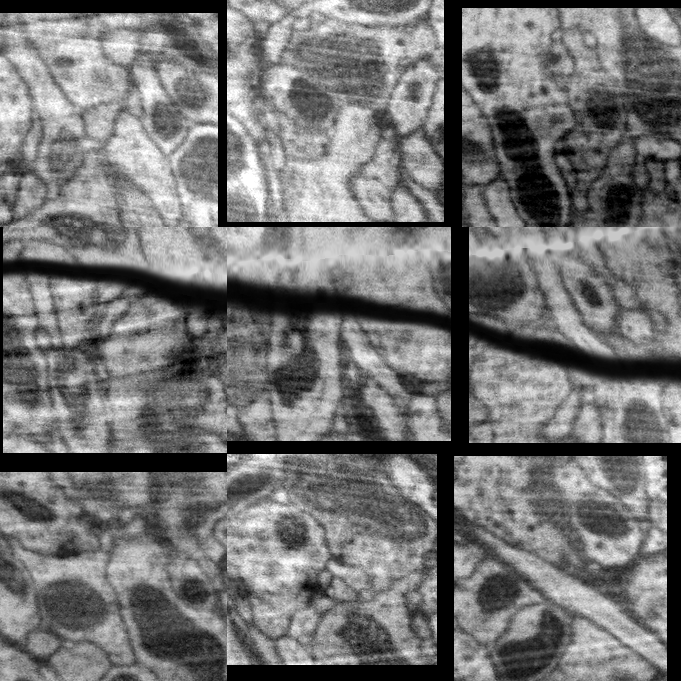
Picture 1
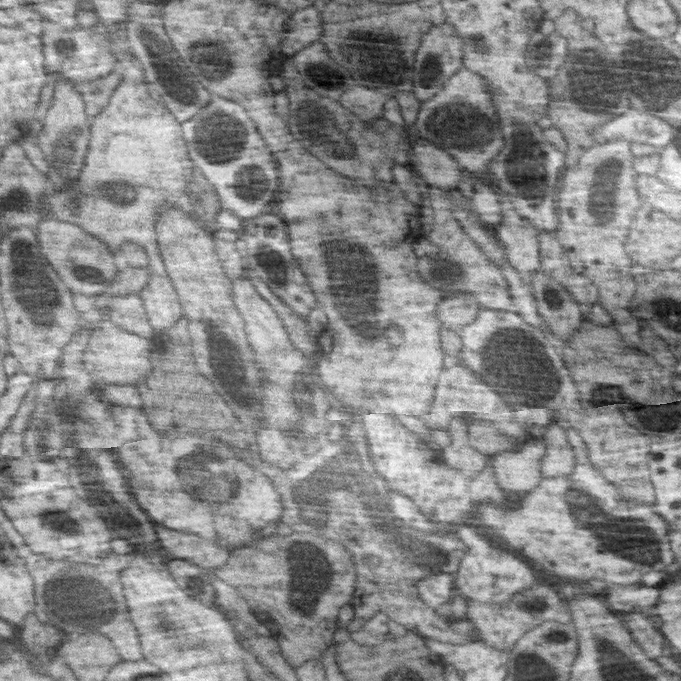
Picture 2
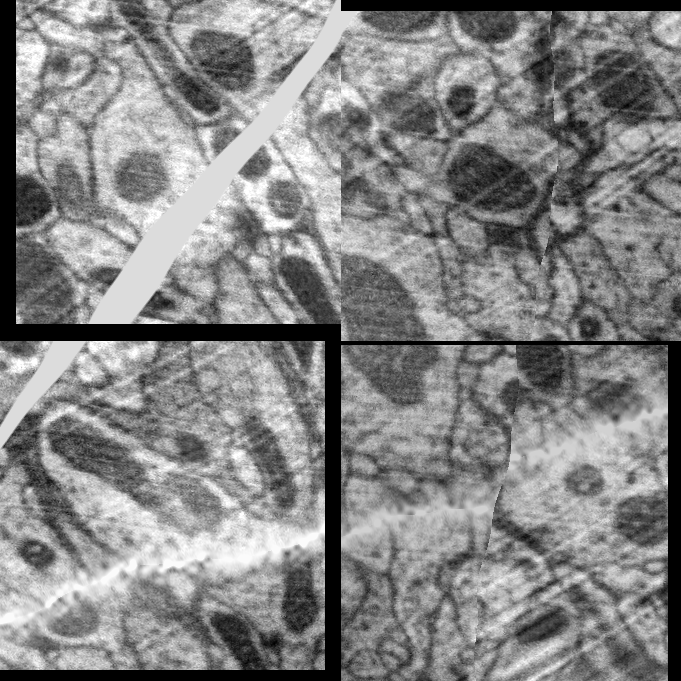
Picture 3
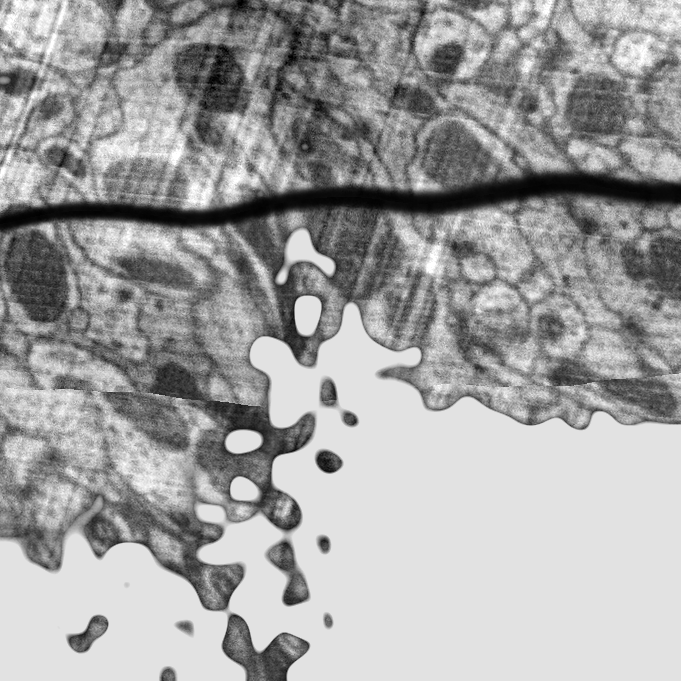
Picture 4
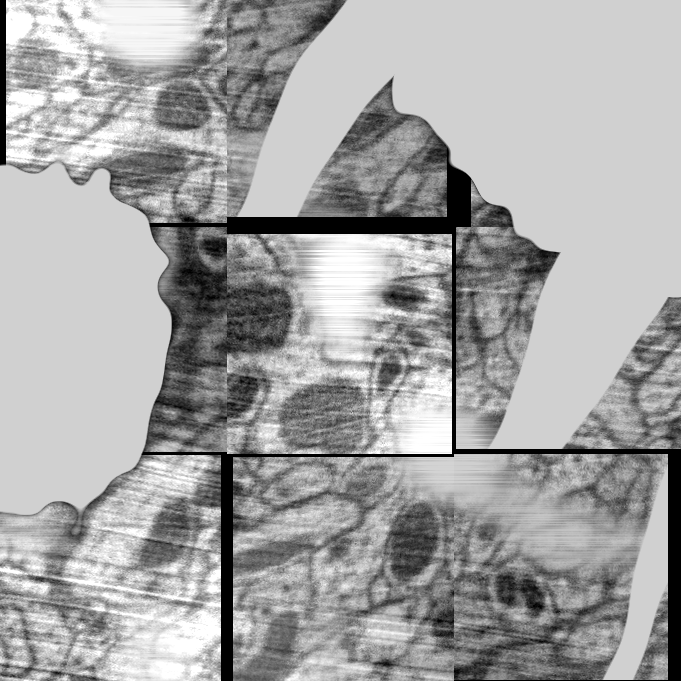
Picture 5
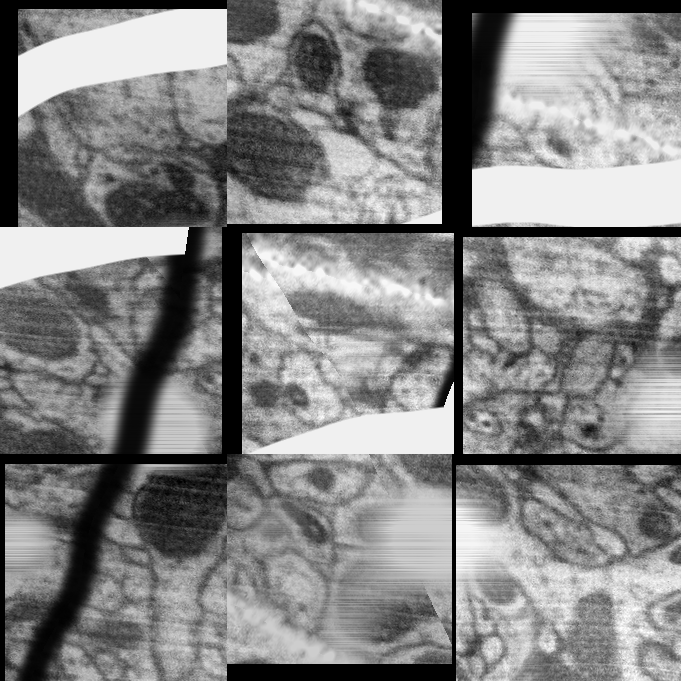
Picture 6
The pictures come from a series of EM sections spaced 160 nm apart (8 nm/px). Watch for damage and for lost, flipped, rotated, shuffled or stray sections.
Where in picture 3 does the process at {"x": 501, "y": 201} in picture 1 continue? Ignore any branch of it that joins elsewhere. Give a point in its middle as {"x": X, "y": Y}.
{"x": 568, "y": 297}

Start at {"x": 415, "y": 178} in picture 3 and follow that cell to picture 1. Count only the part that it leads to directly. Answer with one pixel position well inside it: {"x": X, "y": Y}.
{"x": 468, "y": 138}

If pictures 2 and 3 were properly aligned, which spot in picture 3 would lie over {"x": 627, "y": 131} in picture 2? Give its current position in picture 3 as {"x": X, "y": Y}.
{"x": 657, "y": 136}

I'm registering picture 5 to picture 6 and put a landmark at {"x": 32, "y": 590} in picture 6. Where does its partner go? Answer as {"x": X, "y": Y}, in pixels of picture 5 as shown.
{"x": 184, "y": 138}

